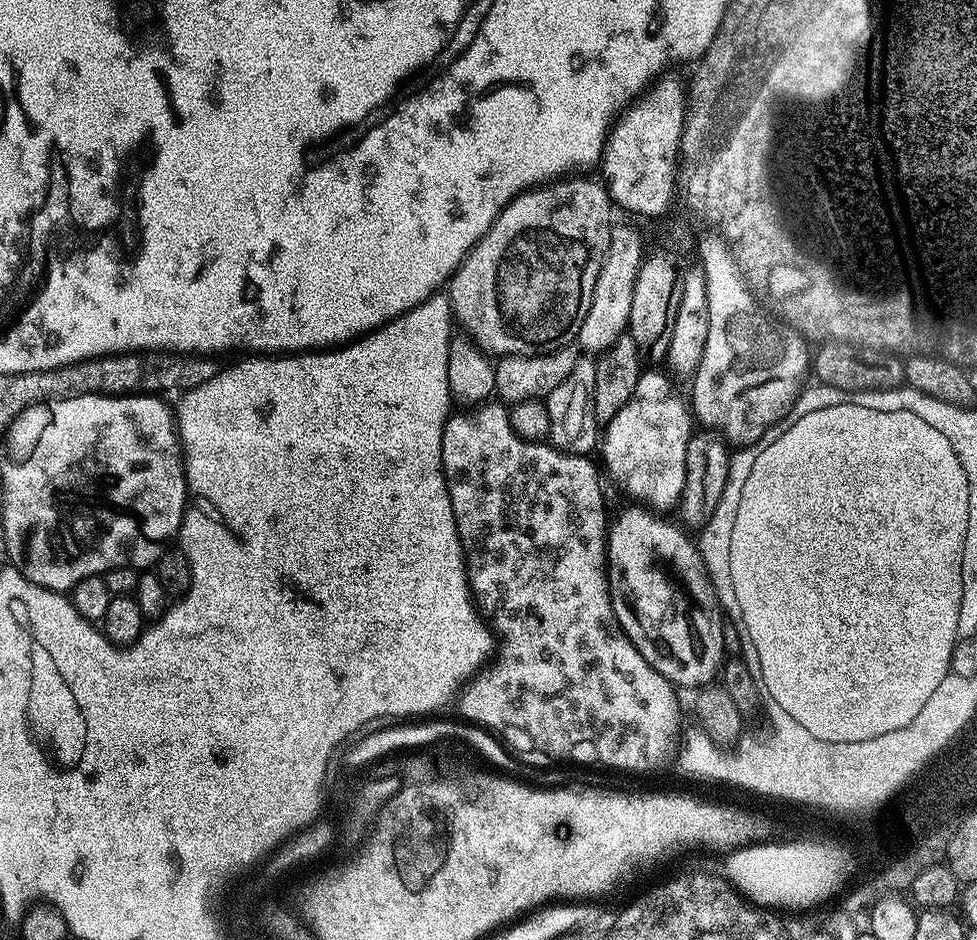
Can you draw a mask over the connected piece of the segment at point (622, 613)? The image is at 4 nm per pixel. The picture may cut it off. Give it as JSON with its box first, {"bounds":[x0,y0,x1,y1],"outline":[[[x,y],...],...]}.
{"bounds":[608,506,726,689],"outline":[[[643,506],[628,507],[632,508],[626,509],[617,520],[615,517],[608,529],[608,563],[616,591],[612,597],[616,620],[658,674],[665,676],[677,689],[703,689],[717,679],[726,653],[722,638],[724,616],[700,549],[679,523],[671,524],[668,518]]]}

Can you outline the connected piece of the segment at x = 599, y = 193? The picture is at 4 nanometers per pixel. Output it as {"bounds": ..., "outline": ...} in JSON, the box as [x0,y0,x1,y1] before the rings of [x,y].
{"bounds":[446,178,614,358],"outline":[[[560,178],[554,186],[544,186],[539,190],[529,190],[515,196],[503,208],[490,230],[477,242],[476,247],[460,263],[460,267],[452,274],[446,288],[446,295],[452,301],[452,315],[455,323],[465,328],[467,339],[476,344],[485,354],[492,358],[502,356],[535,356],[541,352],[557,352],[559,348],[567,348],[580,335],[580,327],[590,310],[590,298],[594,294],[594,282],[598,282],[600,267],[604,261],[604,251],[608,249],[610,234],[614,227],[612,220],[613,205],[603,183],[595,184],[592,180],[572,180],[576,178]]]}

